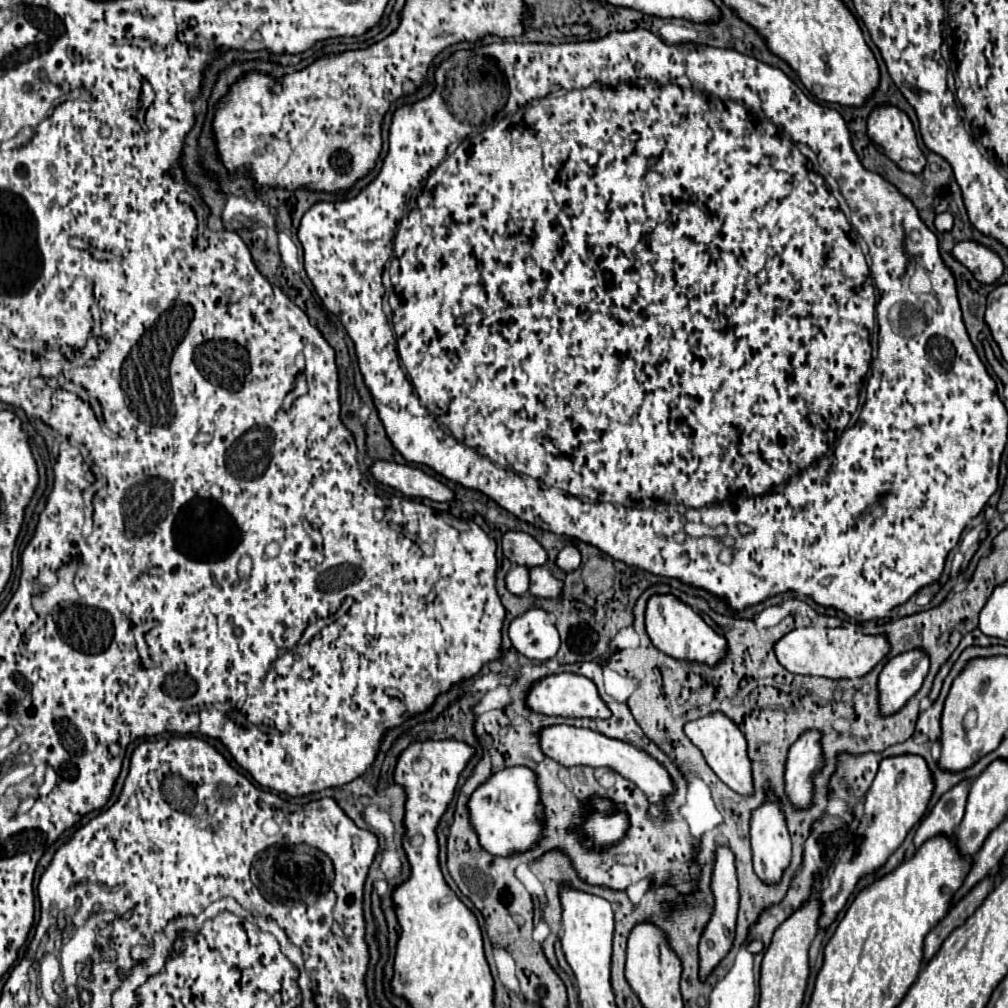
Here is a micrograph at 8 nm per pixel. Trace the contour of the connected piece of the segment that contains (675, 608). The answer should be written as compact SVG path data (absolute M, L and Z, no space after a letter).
M654 594L646 602L646 612L644 612L644 624L646 624L646 634L650 636L652 644L672 656L672 658L682 658L682 660L696 660L702 664L716 664L720 658L726 654L726 640L718 632L714 632L688 604L684 604L680 598L674 594Z

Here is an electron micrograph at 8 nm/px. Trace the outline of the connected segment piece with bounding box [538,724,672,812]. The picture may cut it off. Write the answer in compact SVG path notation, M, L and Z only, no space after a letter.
M556 724L556 726L546 726L546 730L538 734L538 742L542 746L542 752L562 766L608 766L616 770L624 778L632 780L648 796L652 804L652 812L656 812L656 808L662 808L666 794L672 792L672 782L670 782L668 772L656 760L652 760L646 752L622 740L614 740L594 730L586 730L586 728Z

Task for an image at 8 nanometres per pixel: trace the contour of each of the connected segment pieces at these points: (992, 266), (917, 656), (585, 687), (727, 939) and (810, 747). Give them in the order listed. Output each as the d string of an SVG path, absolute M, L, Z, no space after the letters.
M964 240L964 242L958 242L952 250L954 258L960 260L972 274L978 282L982 284L992 284L996 282L1000 276L1002 276L1002 260L1000 256L990 250L988 246L982 246L980 242L976 240Z
M922 648L902 652L886 662L878 678L882 714L898 712L908 698L920 690L922 680L928 674L928 664L930 658L926 658Z
M550 674L538 682L534 682L526 694L526 708L546 716L562 716L562 718L608 718L610 710L598 696L596 684L586 676L578 674Z
M716 844L714 852L714 870L710 890L714 896L714 908L704 932L700 936L700 978L706 978L714 966L726 956L734 940L734 926L736 926L736 912L738 912L738 882L736 882L736 868L734 868L734 852L726 844Z
M806 732L792 744L786 766L786 794L794 806L806 808L812 800L812 772L822 766L820 734Z

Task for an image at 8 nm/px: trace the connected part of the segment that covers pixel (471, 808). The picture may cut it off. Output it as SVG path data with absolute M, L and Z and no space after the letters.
M524 766L504 768L480 784L466 802L468 820L478 834L480 846L494 856L508 856L514 850L528 850L540 836L542 806L532 770Z

